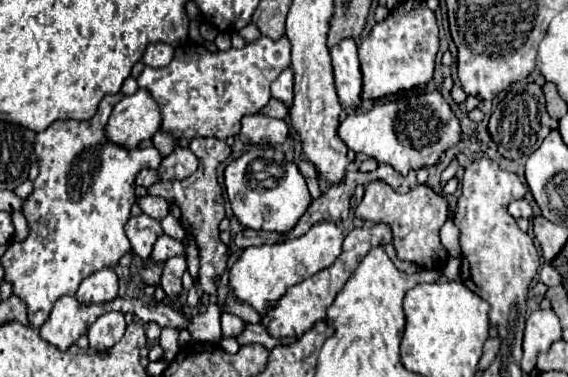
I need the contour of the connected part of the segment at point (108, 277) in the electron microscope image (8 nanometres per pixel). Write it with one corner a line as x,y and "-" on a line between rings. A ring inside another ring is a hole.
104,267
82,281
82,287
76,293
78,303
92,305
92,303
108,303
118,297
118,277
114,269

